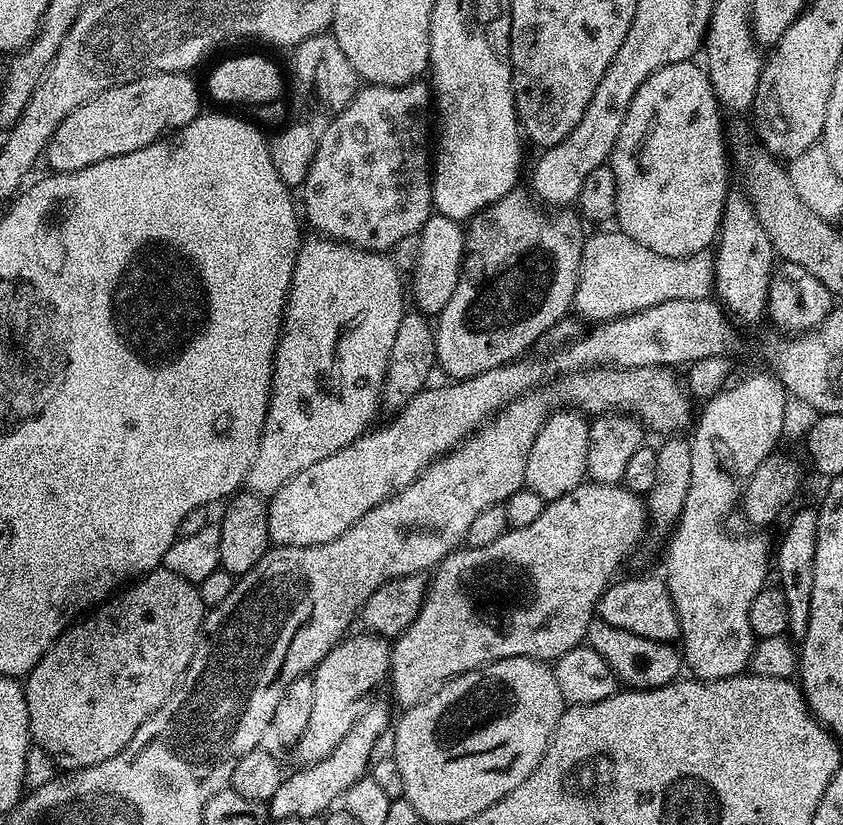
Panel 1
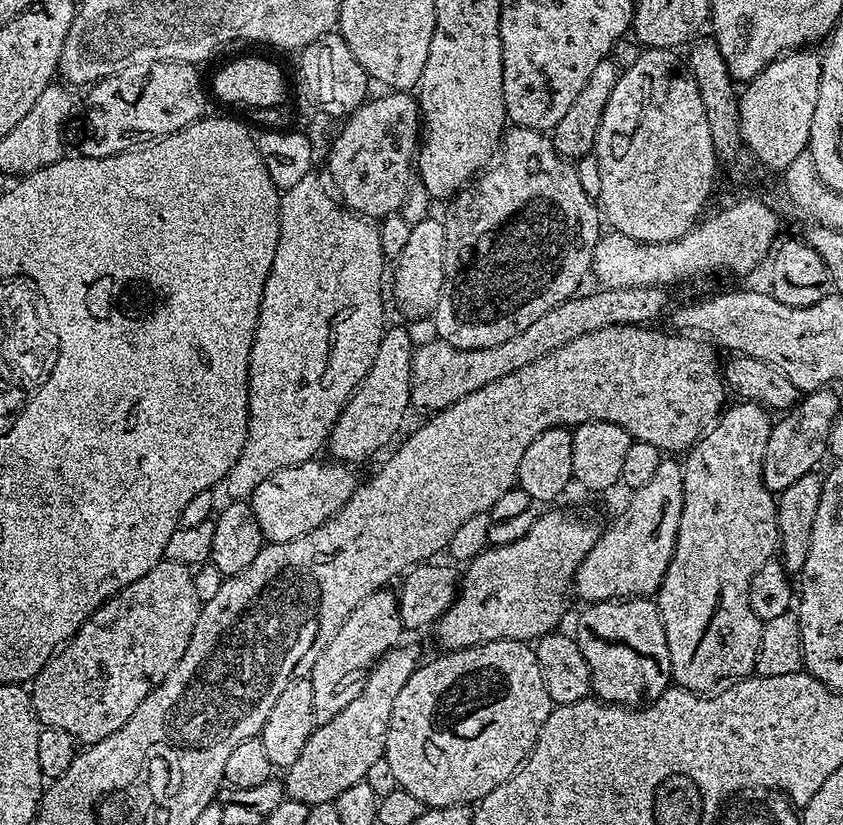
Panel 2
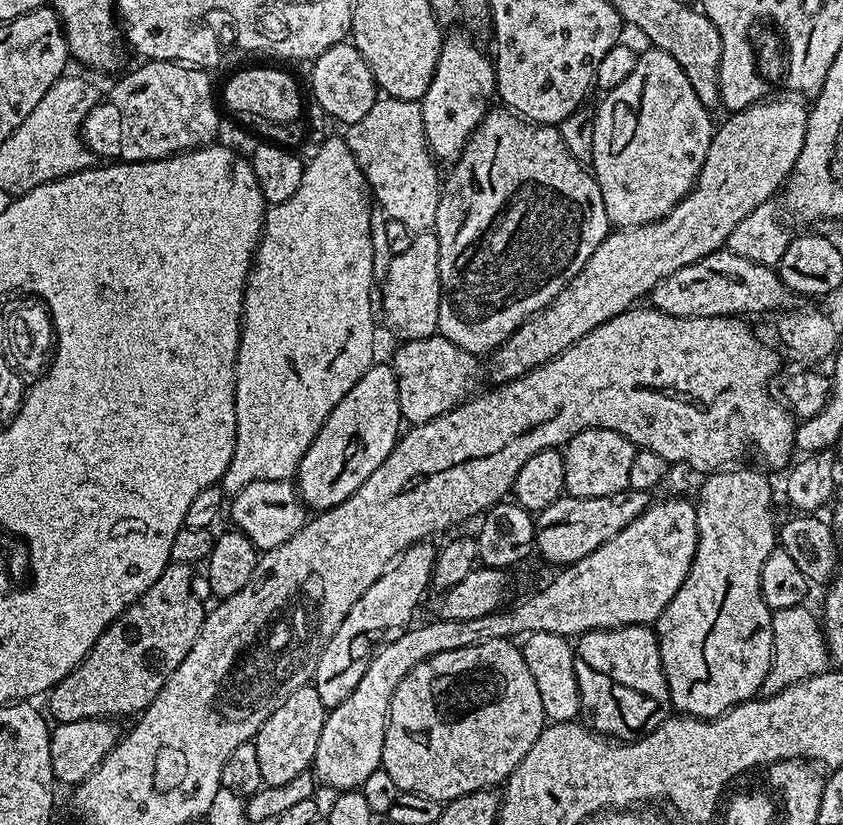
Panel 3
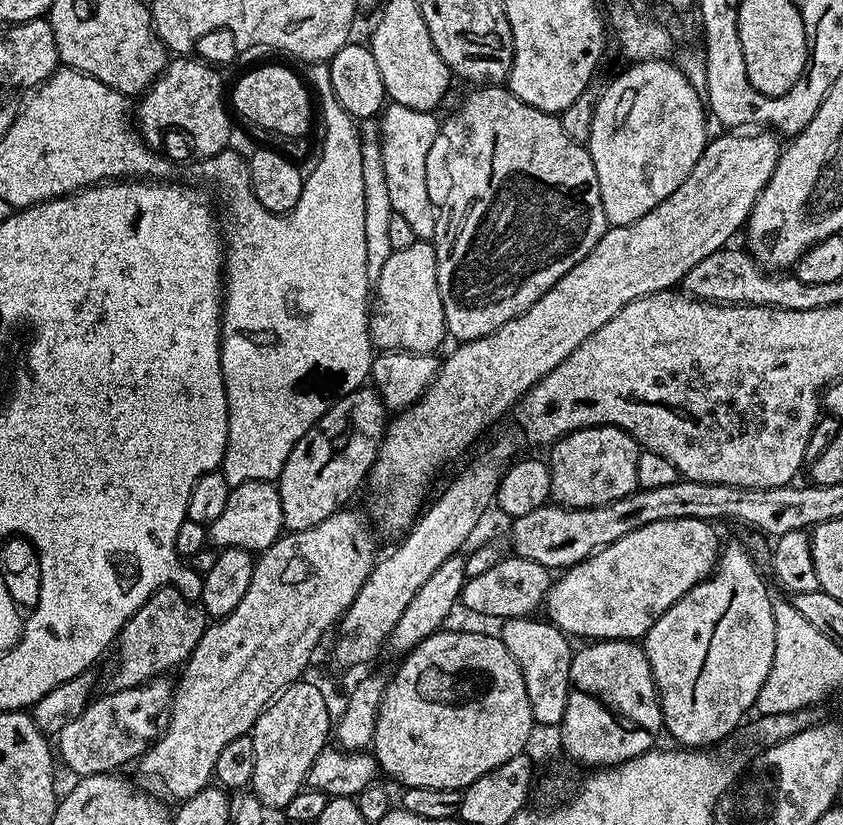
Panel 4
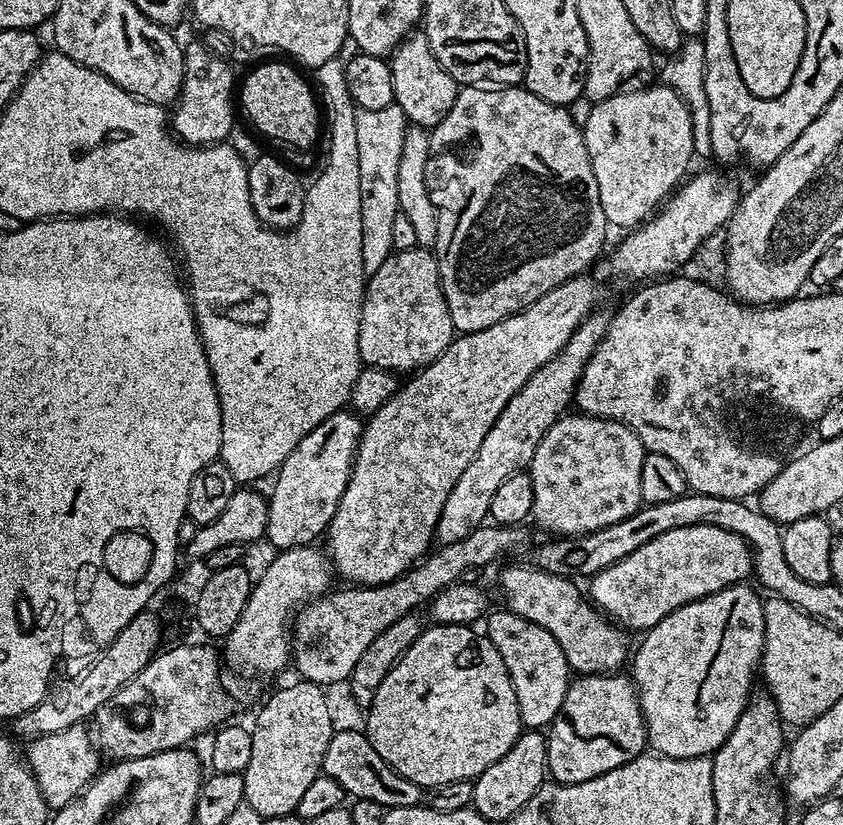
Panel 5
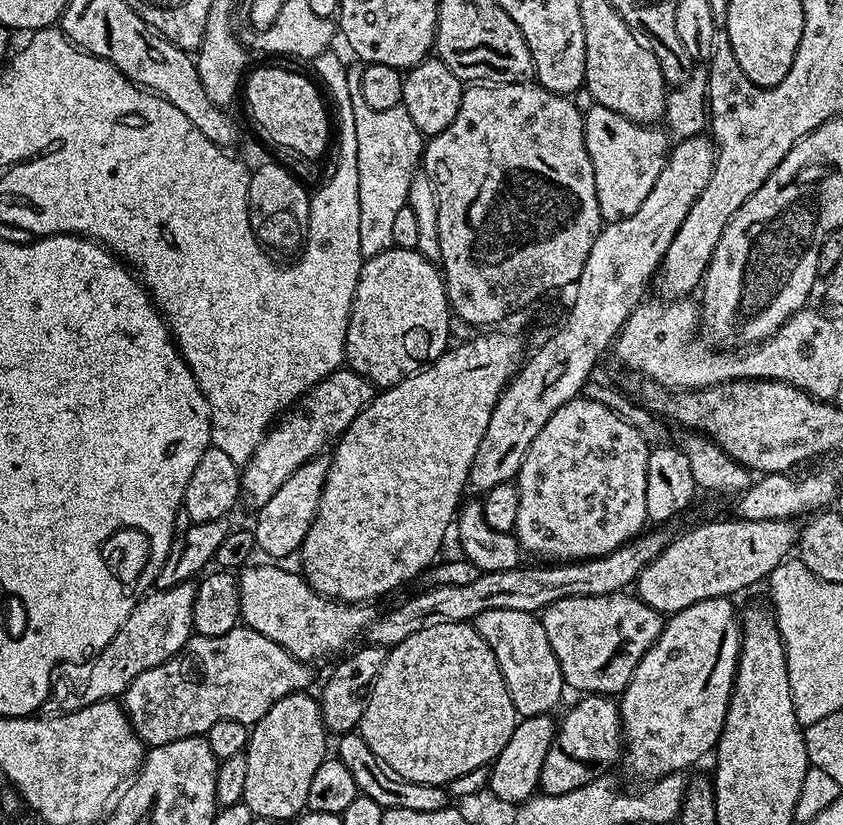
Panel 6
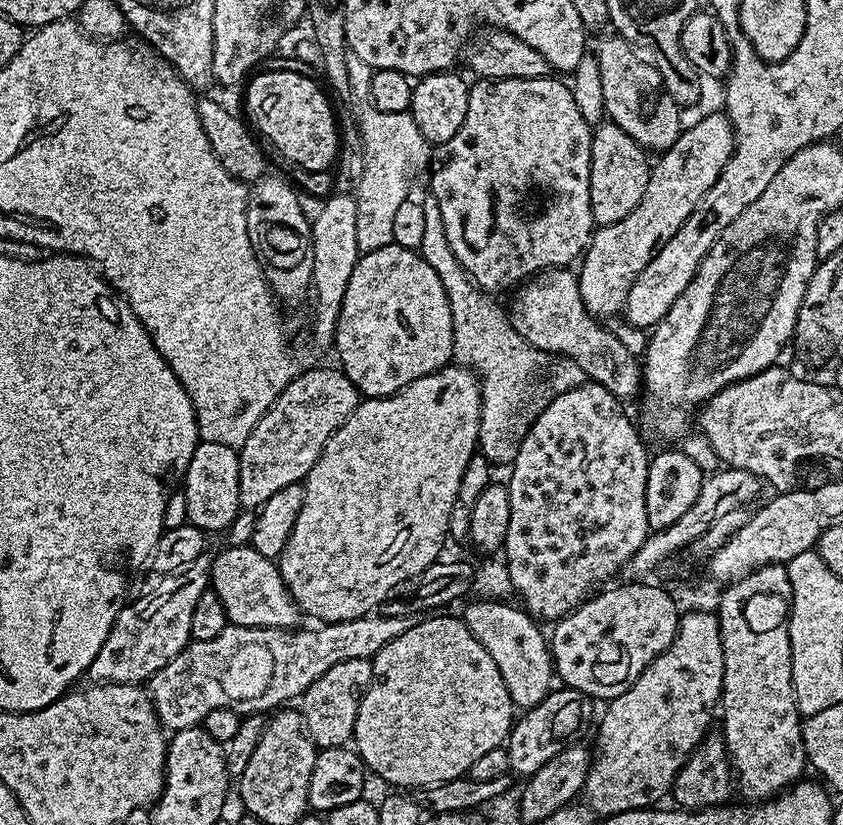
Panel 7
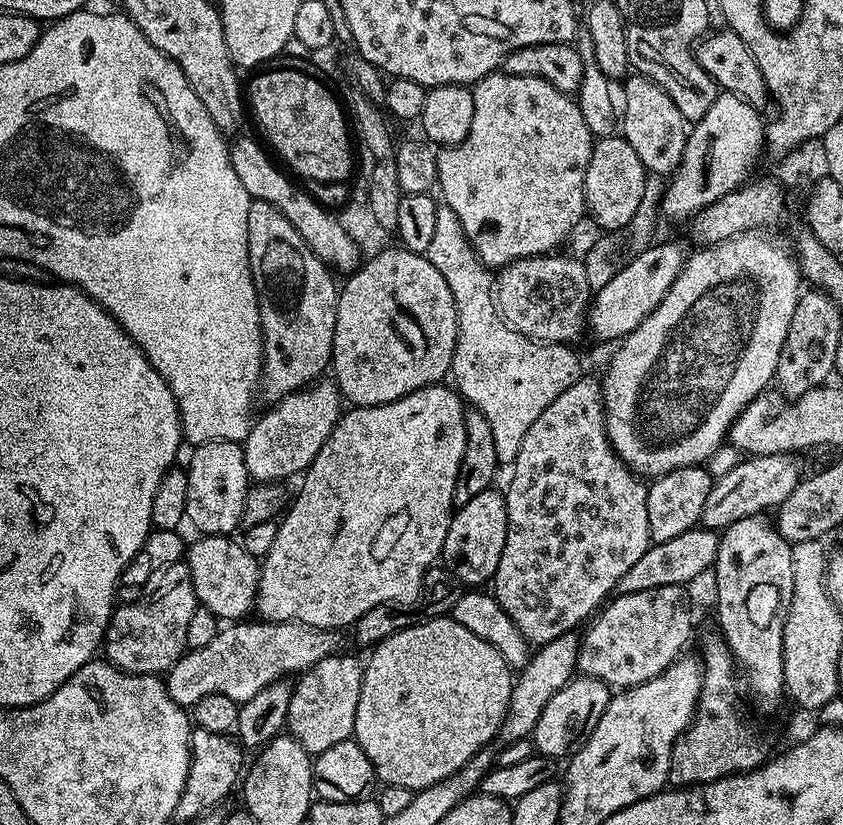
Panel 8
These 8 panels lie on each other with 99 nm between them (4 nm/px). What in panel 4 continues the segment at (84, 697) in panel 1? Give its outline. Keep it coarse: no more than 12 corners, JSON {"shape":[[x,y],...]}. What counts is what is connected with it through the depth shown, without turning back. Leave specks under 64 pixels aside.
{"shape":[[172,587],[124,621],[116,688],[179,669],[209,623]]}

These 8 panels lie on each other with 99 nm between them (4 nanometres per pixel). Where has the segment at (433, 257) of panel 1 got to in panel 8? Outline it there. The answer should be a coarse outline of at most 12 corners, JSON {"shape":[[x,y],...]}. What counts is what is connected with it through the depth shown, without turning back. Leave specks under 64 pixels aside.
{"shape":[[427,255],[338,288],[330,372],[369,408],[441,383],[457,331]]}

